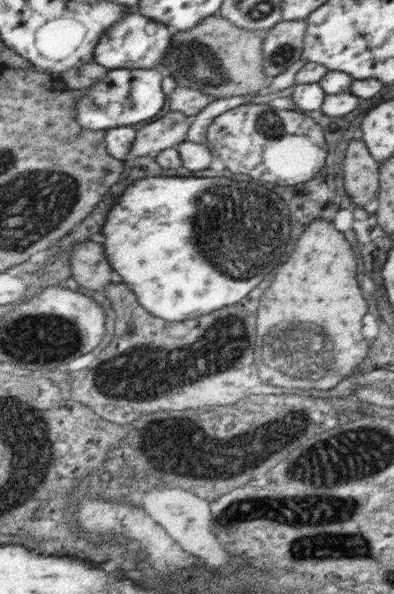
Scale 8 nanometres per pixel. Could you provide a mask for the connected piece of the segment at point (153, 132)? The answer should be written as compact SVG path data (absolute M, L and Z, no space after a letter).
M170 111L156 121L148 122L137 130L137 136L132 144L130 155L142 157L142 155L148 155L149 151L159 152L163 149L171 148L172 144L184 141L186 139L186 130L189 127L188 121L192 121L192 117L188 119L188 115L180 111Z

